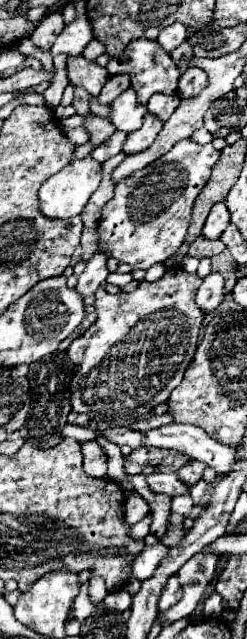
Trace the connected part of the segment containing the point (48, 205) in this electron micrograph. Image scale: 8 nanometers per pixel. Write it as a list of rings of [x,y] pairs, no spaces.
[[[90,156],[84,158],[84,160],[76,160],[76,162],[68,164],[68,166],[64,166],[58,174],[50,176],[42,184],[42,188],[38,192],[40,210],[50,220],[78,216],[84,210],[84,206],[86,206],[88,198],[92,196],[92,192],[98,188],[98,184],[100,184],[100,162],[92,160]]]

